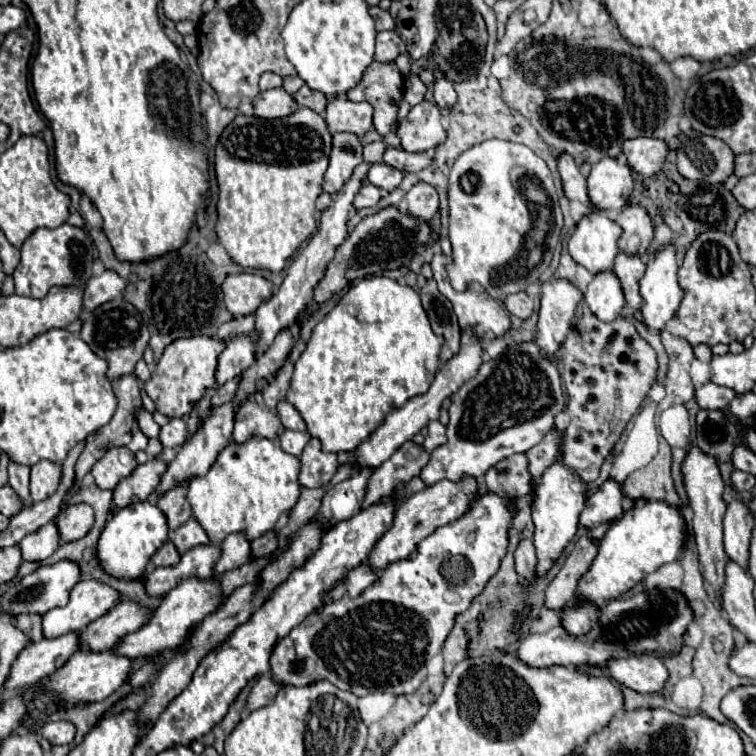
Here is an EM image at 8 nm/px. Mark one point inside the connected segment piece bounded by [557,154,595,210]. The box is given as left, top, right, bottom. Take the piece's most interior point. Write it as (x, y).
(574, 185)

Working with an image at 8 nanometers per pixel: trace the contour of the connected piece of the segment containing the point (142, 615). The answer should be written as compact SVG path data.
M121 600L103 614L99 620L93 620L79 632L79 650L105 652L111 650L125 634L141 628L149 618L149 610L141 608L131 600Z

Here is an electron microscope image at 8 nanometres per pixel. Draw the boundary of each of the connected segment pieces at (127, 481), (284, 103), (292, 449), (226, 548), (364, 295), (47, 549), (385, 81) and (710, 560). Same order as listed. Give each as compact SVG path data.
M153 458L141 466L137 466L127 478L123 478L115 486L113 504L117 508L125 508L127 504L145 502L149 498L151 490L155 490L155 486L159 484L165 468L167 468L167 464L161 458Z
M273 88L261 92L253 100L253 108L255 108L255 116L259 118L283 118L295 112L299 106L293 100L293 96L289 96L283 88Z
M283 430L277 438L281 450L285 450L287 454L293 454L293 456L299 456L301 450L305 448L305 444L309 442L309 434L307 432L295 432L295 430Z
M229 534L221 544L221 554L215 564L215 574L239 568L249 562L249 542L243 534Z
M385 276L363 278L353 284L337 306L313 328L307 348L295 362L287 402L303 416L307 432L321 440L323 452L355 450L391 410L401 408L409 398L429 390L439 370L441 346L443 338L433 334L419 294L413 288Z
M55 522L45 524L37 532L25 536L17 546L21 550L23 560L27 562L41 562L49 558L59 548L59 532Z
M373 62L361 82L347 92L351 102L367 100L373 106L373 126L381 136L397 130L397 110L403 98L403 76L397 66Z
M691 448L685 462L683 462L683 476L685 476L685 488L689 496L689 504L695 512L693 516L693 532L695 532L695 544L697 544L697 554L699 554L699 564L701 564L701 574L703 580L711 586L715 600L719 600L719 588L723 588L723 568L727 564L727 554L723 550L723 530L721 530L721 520L725 514L725 502L721 498L723 494L723 480L719 474L717 460L703 454L699 448Z

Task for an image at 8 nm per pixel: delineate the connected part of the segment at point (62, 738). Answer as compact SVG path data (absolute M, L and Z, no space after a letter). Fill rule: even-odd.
M69 720L45 722L41 726L41 736L47 738L51 744L71 744L75 738L75 726Z

